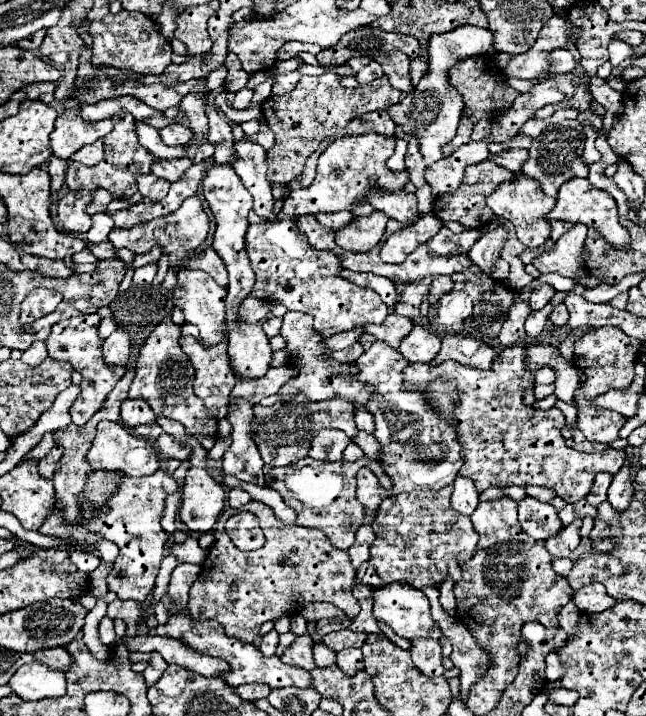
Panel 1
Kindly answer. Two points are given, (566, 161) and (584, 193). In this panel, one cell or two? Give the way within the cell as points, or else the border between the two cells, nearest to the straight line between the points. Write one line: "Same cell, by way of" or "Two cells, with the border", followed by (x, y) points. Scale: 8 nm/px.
Two cells, with the border (556, 198), (557, 192), (560, 190), (560, 187), (565, 182), (568, 182), (569, 180), (572, 180), (576, 177), (587, 178)

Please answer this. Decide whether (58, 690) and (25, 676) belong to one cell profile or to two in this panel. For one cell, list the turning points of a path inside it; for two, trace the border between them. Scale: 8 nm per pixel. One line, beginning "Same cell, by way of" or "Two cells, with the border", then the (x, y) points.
Same cell, by way of (41, 683)

